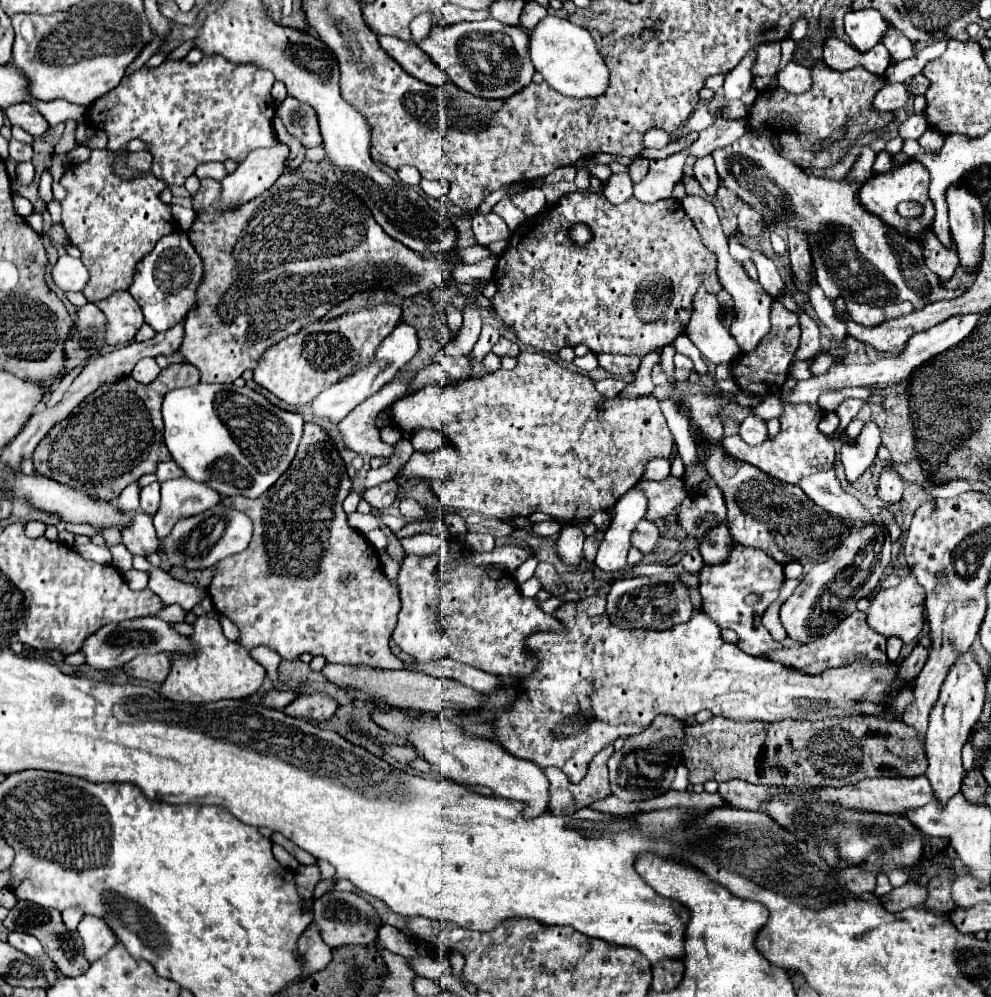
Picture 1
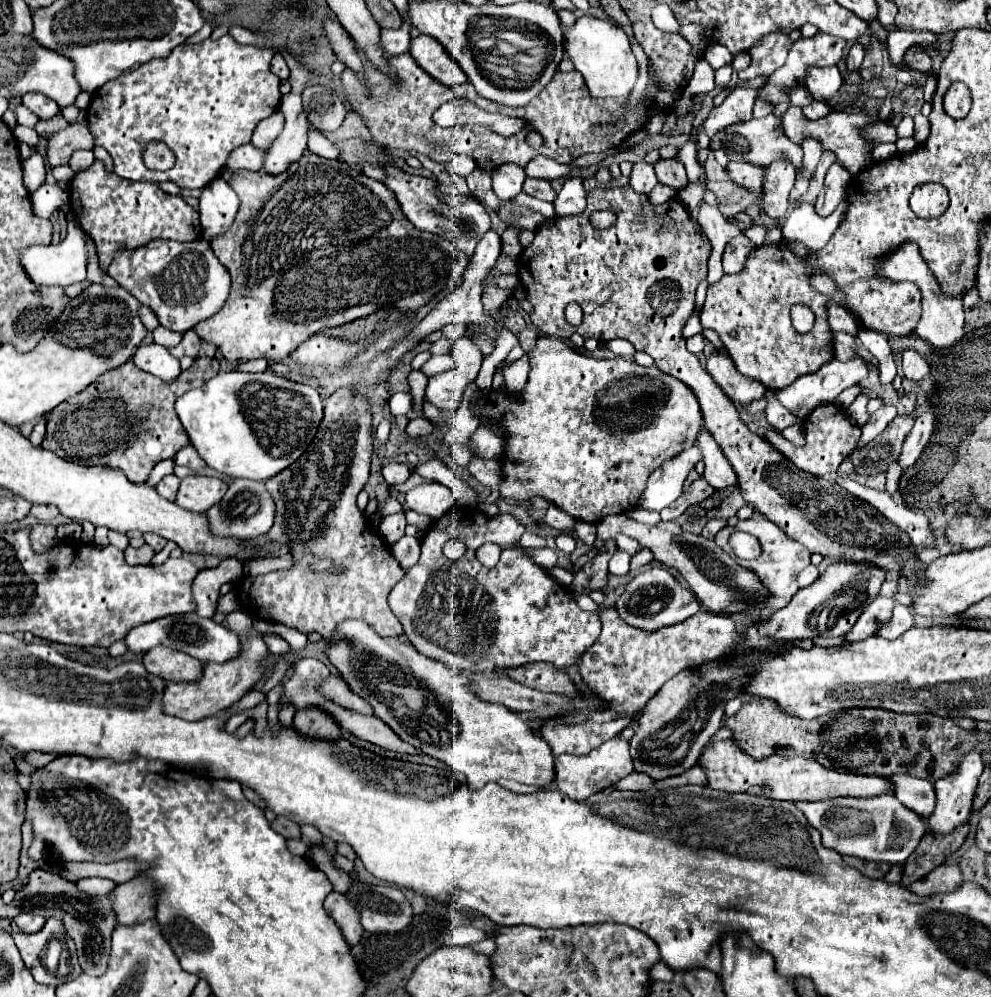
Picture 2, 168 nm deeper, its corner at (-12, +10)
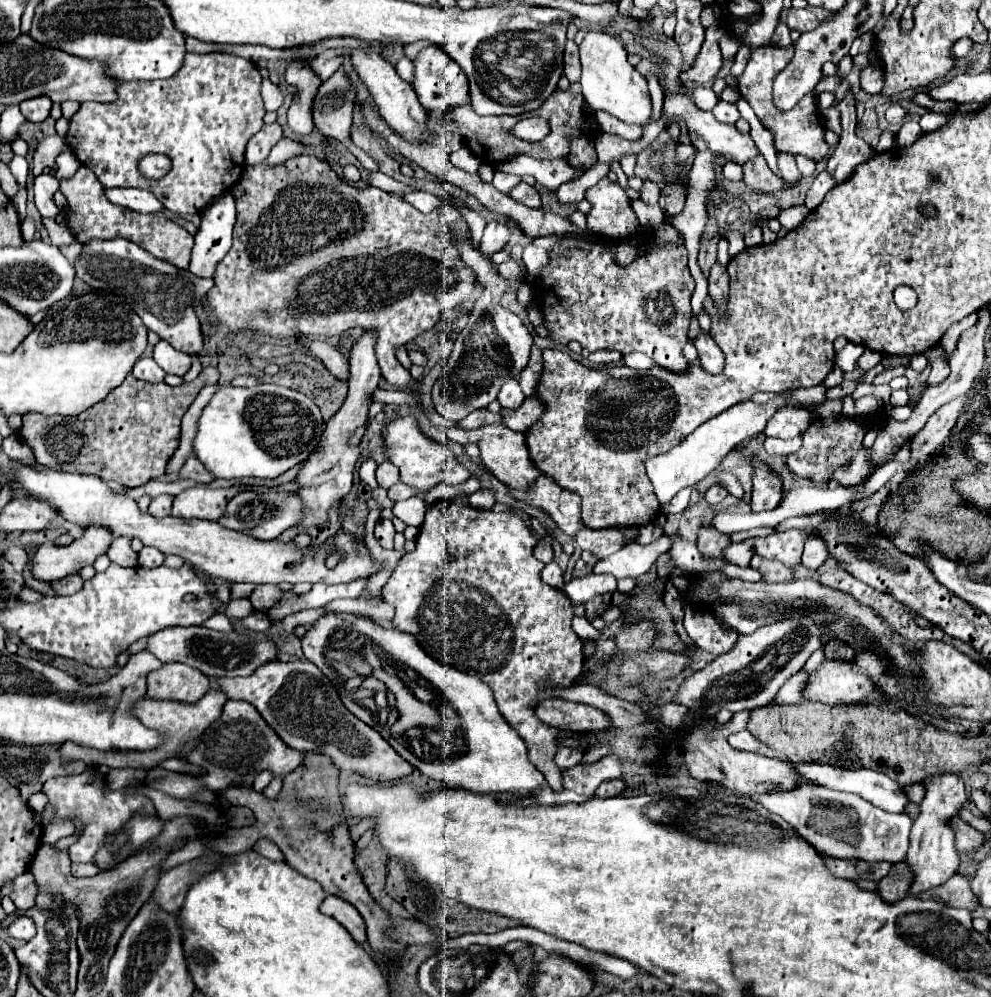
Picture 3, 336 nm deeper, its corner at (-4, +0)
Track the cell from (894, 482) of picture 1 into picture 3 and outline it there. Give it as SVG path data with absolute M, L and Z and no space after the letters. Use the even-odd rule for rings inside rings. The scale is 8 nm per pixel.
M958 398L942 408L938 408L926 422L926 426L912 438L910 442L910 452L912 458L924 460L928 458L934 450L938 450L946 438L950 436L950 430L954 428L958 416L962 414L968 398Z

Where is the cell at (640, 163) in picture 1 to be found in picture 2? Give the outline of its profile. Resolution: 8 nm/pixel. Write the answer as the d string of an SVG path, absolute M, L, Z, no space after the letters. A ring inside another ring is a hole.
M660 160L658 164L654 164L654 170L656 170L660 184L672 186L676 190L682 190L688 186L688 176L686 176L684 164L678 160Z

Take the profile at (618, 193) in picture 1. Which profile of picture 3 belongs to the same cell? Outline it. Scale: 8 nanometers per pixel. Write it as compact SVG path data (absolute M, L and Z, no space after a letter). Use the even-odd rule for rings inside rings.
M646 180L644 186L642 186L642 190L640 190L640 200L646 202L646 204L656 204L658 196L660 196L660 188L654 182Z

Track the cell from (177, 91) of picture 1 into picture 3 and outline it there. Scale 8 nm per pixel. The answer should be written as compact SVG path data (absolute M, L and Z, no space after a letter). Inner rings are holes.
M188 52L182 68L172 78L154 82L120 82L116 86L114 102L84 102L70 120L66 142L70 144L70 150L74 144L76 158L94 170L104 188L118 186L148 190L164 204L166 210L180 216L196 214L240 180L244 172L244 148L264 124L262 118L266 110L260 88L262 76L254 62L224 52ZM148 152L160 152L172 160L172 170L164 178L148 180L138 172L138 160Z

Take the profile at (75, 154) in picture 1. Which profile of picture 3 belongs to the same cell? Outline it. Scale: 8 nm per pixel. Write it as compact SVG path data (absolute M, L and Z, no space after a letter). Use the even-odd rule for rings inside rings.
M106 188L106 198L118 206L124 206L142 214L164 210L162 202L158 202L154 194L138 188Z

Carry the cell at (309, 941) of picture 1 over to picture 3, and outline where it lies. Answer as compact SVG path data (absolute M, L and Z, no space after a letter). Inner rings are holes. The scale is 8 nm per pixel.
M326 896L326 900L320 906L320 912L334 918L334 920L338 920L358 944L366 942L364 920L362 920L362 916L358 914L358 910L352 904L344 902L340 898L334 898L334 896Z

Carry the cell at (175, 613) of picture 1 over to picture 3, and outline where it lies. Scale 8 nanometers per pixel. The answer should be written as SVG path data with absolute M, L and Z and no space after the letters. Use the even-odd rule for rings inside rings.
M238 598L238 600L230 600L226 606L224 606L224 614L228 618L244 618L248 614L252 614L254 608L250 604L248 598Z

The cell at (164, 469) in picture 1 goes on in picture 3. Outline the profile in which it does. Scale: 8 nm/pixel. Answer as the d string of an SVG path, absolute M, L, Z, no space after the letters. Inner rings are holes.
M190 456L190 458L184 462L184 466L182 466L180 474L178 474L178 480L186 480L186 478L196 480L196 482L200 482L200 484L206 484L206 482L214 480L214 476L200 464L200 460L198 460L196 456Z

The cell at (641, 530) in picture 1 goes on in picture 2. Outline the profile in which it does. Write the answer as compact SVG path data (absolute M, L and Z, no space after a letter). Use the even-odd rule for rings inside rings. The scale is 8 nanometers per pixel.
M610 514L596 523L597 538L614 539L616 534L634 536L642 546L652 550L658 562L674 566L688 580L700 604L706 606L710 612L726 612L726 614L744 612L748 606L764 602L770 596L768 588L760 582L760 578L750 568L736 564L722 548L714 544L714 540L704 538L700 534L686 532L676 522L662 522L660 526L648 526L628 518L626 514Z

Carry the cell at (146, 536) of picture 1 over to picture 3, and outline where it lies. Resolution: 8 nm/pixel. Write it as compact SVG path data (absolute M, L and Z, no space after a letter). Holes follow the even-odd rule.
M142 548L138 552L138 566L140 568L158 568L164 562L164 554L158 548Z

